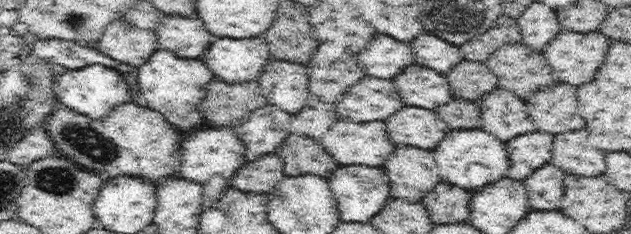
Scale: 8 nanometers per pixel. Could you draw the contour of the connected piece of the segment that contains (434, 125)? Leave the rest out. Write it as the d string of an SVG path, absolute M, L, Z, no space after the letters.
M408 105L390 115L388 129L394 145L410 145L430 151L452 131L435 110Z

